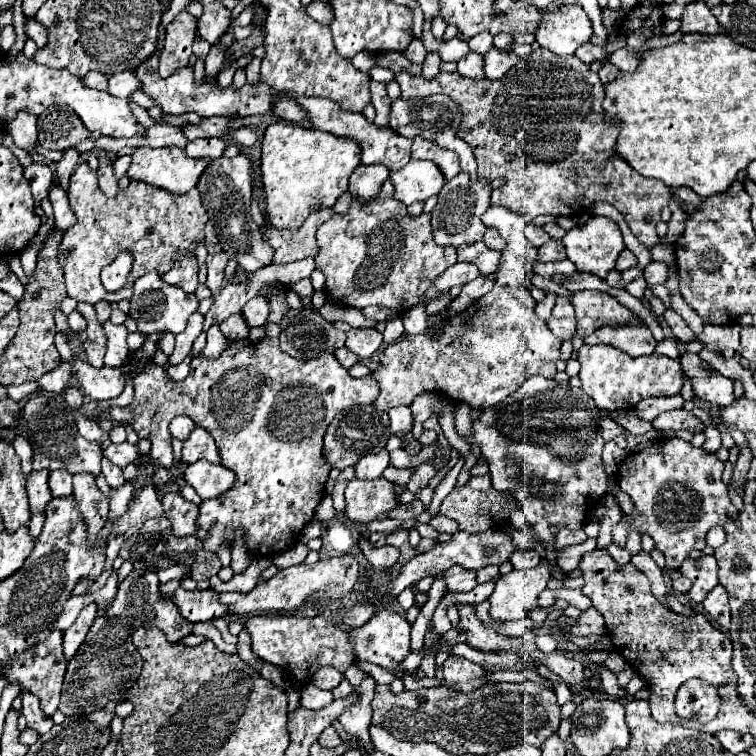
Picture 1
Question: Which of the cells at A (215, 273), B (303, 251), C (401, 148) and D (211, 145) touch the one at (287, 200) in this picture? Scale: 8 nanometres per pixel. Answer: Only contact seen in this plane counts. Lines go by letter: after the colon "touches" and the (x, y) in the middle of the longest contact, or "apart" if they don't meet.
A: apart
B: touches (301, 223)
C: touches (343, 138)
D: apart

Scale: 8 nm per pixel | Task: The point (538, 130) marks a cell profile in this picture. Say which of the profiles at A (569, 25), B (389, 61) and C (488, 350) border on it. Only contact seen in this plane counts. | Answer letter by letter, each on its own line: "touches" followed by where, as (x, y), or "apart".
A: touches (556, 53)
B: touches (408, 73)
C: touches (510, 211)

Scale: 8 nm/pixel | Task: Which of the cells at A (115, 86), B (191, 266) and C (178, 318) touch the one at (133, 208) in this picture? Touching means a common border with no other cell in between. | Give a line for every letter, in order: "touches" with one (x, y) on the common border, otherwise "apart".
A: apart
B: touches (177, 259)
C: touches (139, 277)

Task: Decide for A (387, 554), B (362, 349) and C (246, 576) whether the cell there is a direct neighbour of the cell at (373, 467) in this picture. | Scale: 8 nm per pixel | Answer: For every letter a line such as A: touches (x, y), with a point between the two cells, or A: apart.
A: apart
B: apart
C: apart

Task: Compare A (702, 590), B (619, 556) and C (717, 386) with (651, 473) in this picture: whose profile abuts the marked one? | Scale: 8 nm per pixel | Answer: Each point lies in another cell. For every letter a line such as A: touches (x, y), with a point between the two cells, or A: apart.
A: touches (683, 561)
B: touches (618, 545)
C: apart

